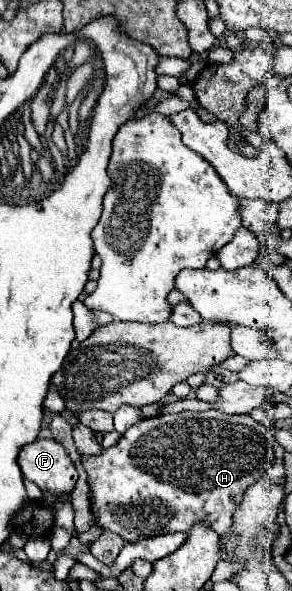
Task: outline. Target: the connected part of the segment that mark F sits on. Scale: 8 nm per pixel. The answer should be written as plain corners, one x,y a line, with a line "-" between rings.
35,439
19,451
23,477
33,481
41,491
69,493
77,481
77,469
63,445
53,439

